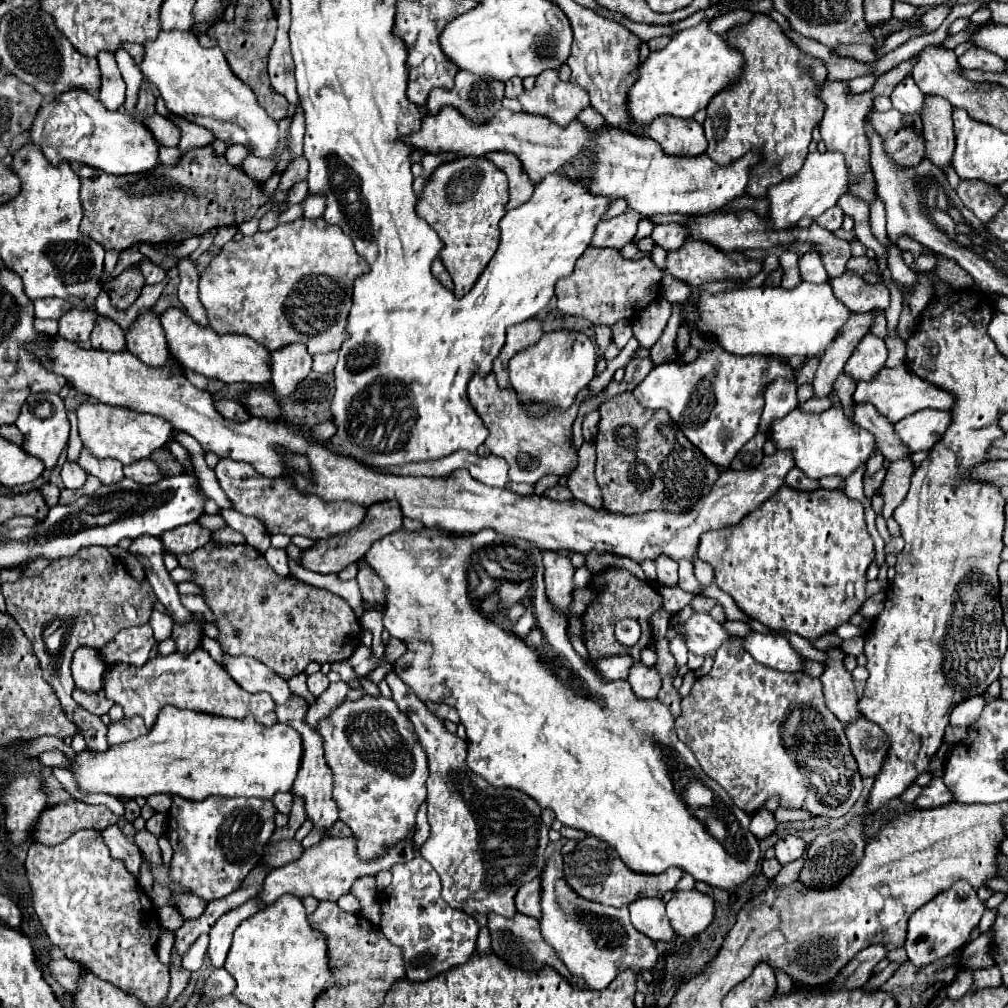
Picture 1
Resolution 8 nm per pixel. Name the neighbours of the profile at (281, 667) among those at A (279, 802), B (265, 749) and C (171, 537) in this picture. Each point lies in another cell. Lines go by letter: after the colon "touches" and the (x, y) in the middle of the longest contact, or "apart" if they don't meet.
A: apart
B: apart
C: touches (193, 550)

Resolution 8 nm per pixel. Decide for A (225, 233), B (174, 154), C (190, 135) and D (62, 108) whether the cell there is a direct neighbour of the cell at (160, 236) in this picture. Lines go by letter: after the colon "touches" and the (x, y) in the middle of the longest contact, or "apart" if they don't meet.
A: touches (227, 226)
B: touches (172, 165)
C: touches (196, 148)
D: touches (117, 174)

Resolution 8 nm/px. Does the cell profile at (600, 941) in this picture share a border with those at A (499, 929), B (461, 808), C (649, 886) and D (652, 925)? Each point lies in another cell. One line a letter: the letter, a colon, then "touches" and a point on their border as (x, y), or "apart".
A: touches (555, 951)
B: touches (543, 867)
C: touches (584, 897)
D: touches (636, 928)

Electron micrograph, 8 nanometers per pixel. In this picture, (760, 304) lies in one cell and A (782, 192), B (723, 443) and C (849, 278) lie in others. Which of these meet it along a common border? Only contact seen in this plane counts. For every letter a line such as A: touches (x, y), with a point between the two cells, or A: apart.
A: apart
B: touches (744, 355)
C: touches (838, 298)

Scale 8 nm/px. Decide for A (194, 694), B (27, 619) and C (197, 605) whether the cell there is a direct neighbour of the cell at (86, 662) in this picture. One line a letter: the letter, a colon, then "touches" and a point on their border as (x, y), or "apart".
A: touches (102, 678)
B: touches (72, 659)
C: apart

